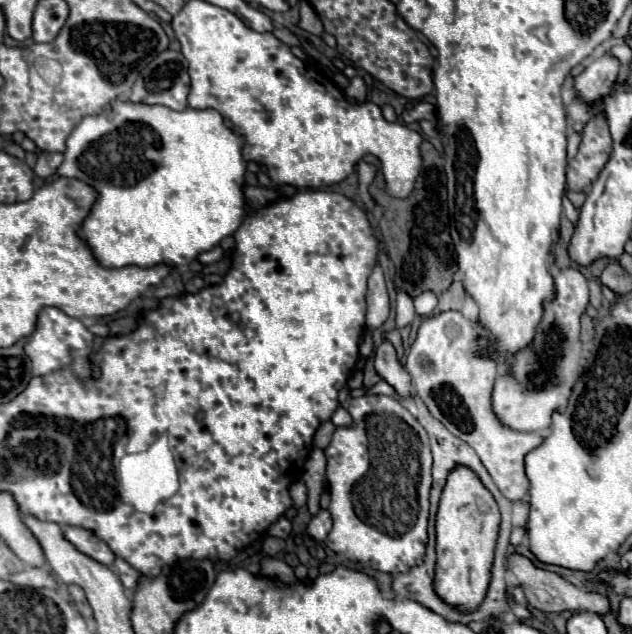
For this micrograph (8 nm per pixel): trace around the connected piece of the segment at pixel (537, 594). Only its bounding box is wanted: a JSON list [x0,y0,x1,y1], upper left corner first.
[507,555,611,615]

